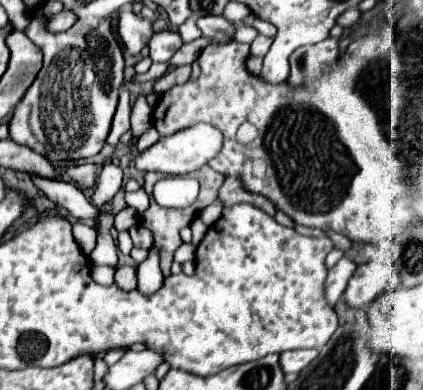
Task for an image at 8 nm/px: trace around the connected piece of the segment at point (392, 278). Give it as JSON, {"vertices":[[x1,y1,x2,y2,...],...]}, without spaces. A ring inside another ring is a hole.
{"vertices":[[364,263,358,265,354,275,348,281,348,287,342,295,342,301,352,309,370,305,388,285,398,285,398,273,392,265,382,263]]}

